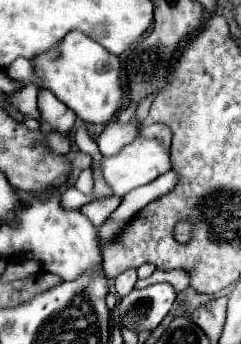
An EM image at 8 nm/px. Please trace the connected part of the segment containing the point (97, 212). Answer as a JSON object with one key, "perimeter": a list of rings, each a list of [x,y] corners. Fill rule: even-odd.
{"perimeter":[[[113,195],[113,197],[107,197],[107,199],[91,201],[91,203],[83,205],[81,211],[89,217],[89,221],[91,221],[95,227],[99,227],[119,205],[121,205],[121,197]]]}

